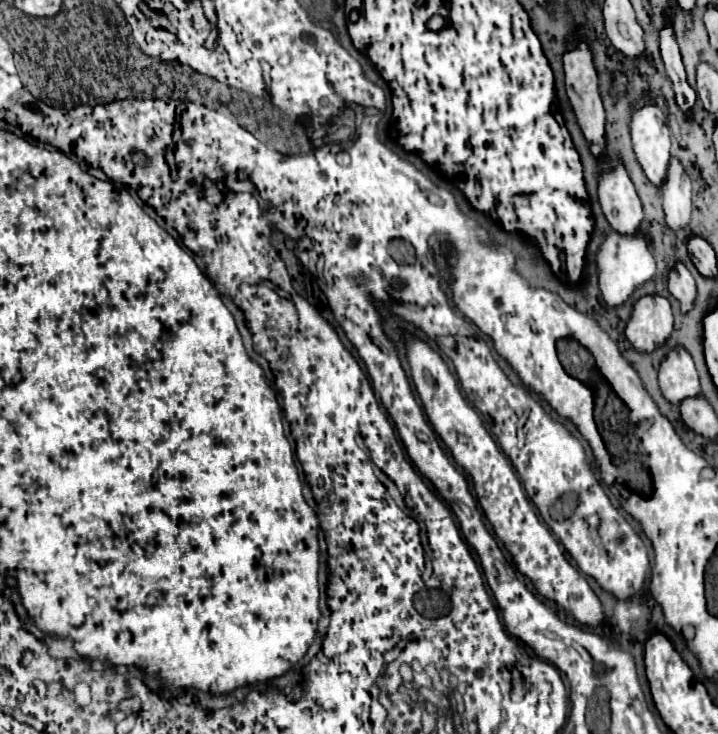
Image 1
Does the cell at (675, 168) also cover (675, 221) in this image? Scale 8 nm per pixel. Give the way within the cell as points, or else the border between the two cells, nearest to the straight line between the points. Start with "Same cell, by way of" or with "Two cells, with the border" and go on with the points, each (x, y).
Same cell, by way of (675, 195)

